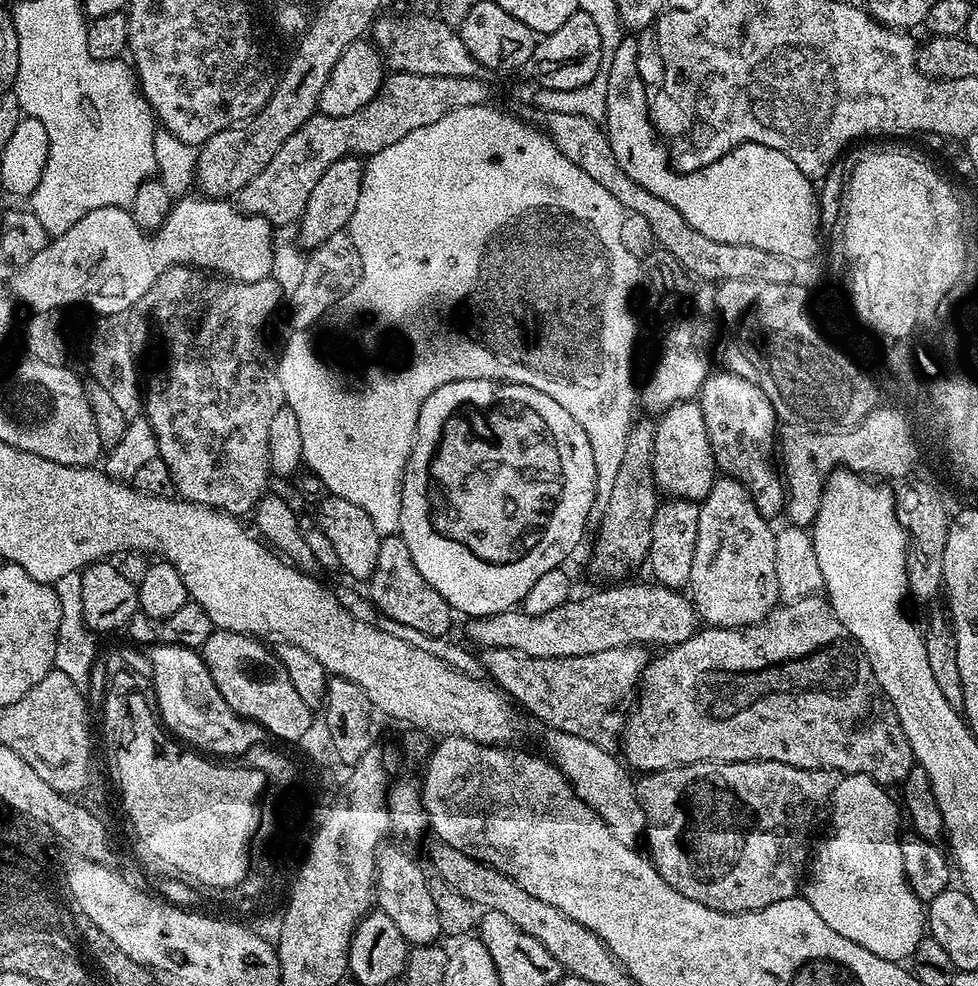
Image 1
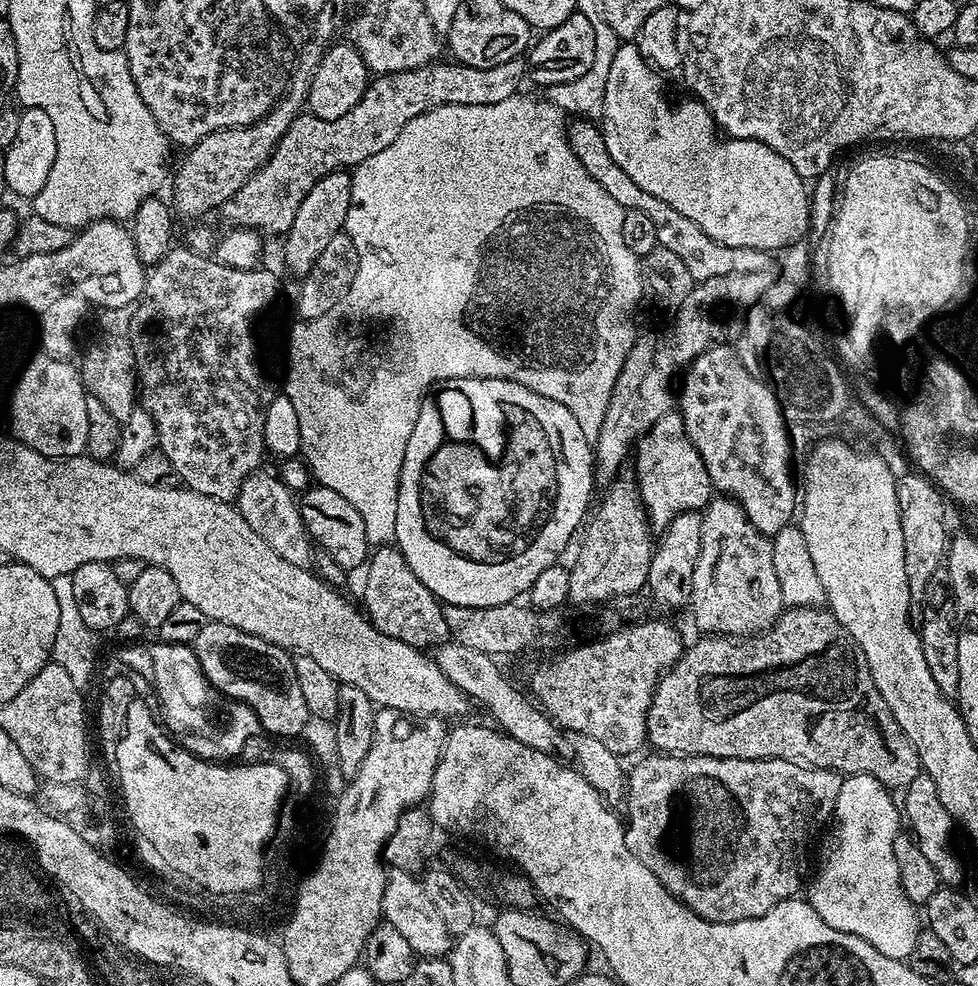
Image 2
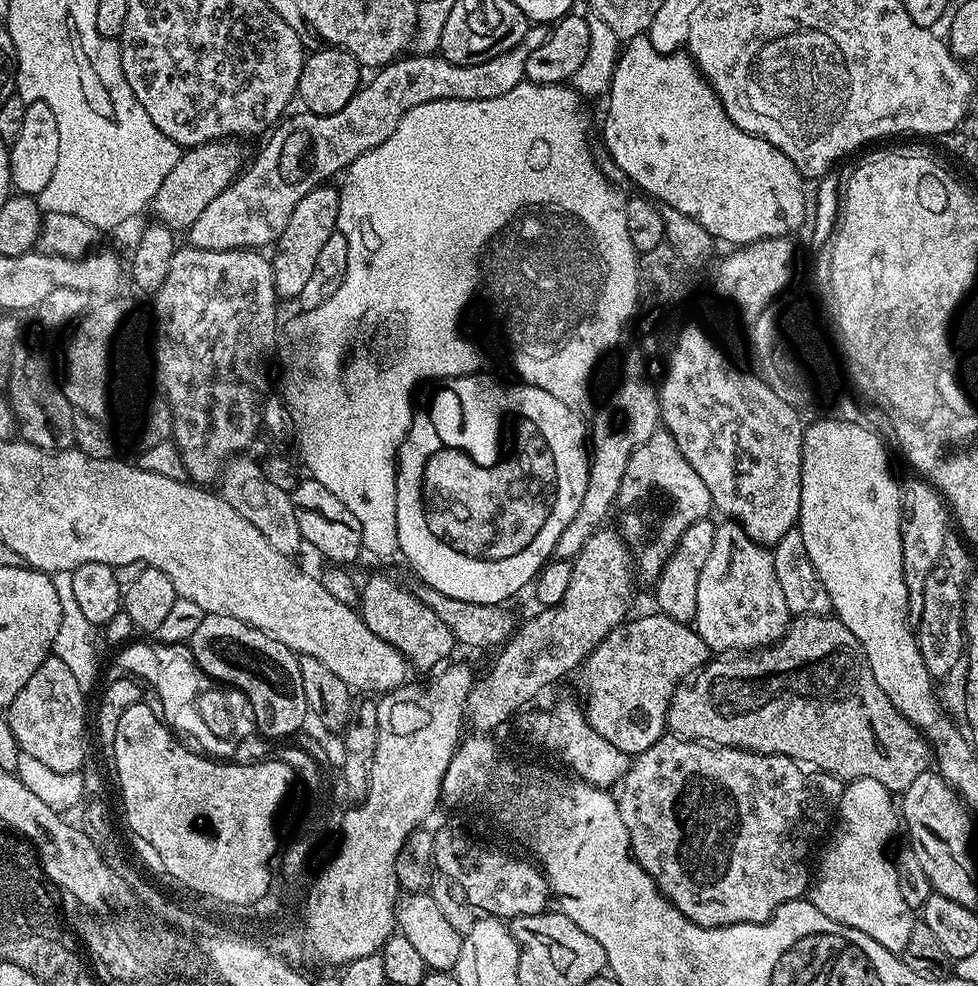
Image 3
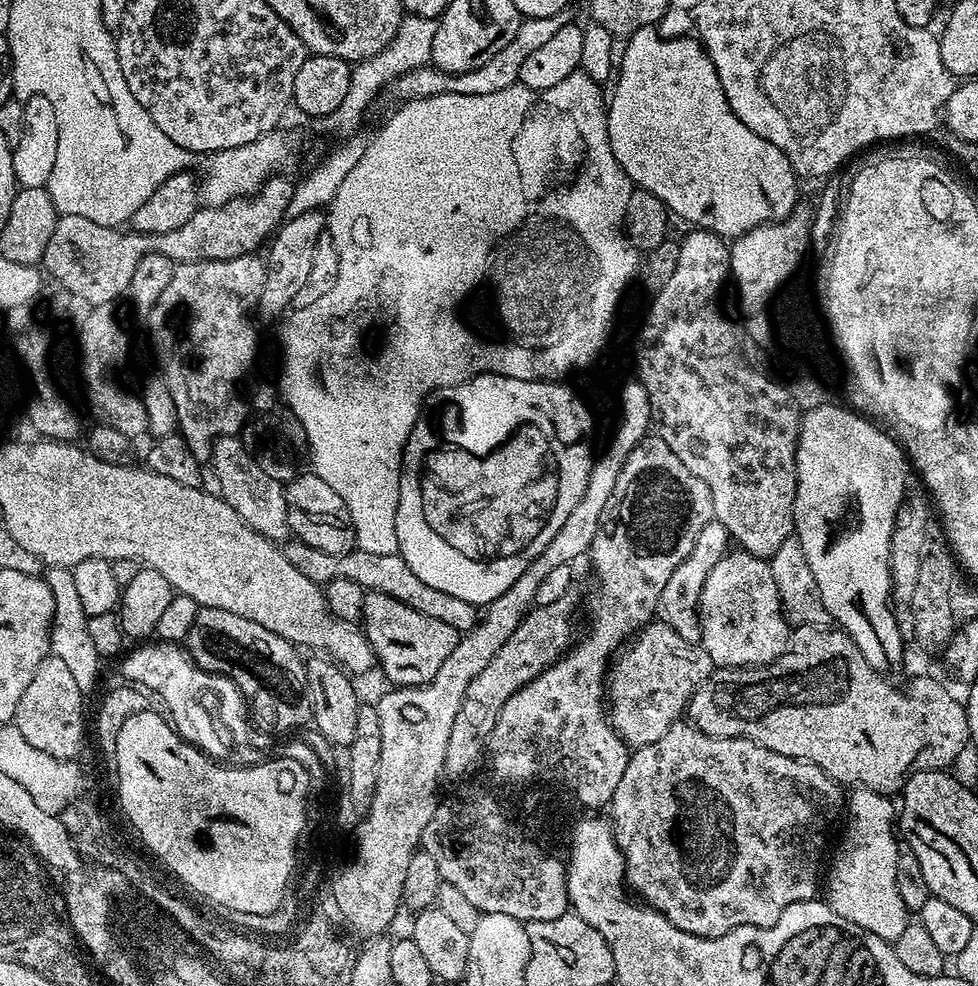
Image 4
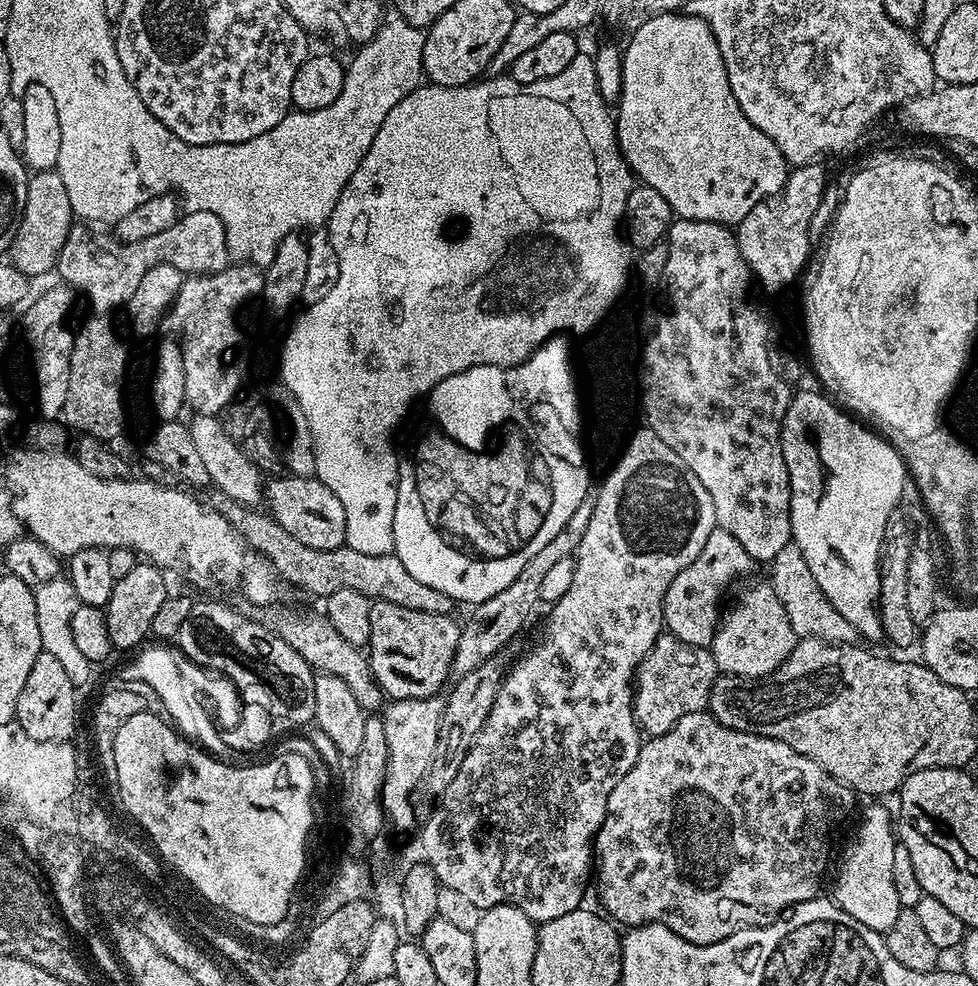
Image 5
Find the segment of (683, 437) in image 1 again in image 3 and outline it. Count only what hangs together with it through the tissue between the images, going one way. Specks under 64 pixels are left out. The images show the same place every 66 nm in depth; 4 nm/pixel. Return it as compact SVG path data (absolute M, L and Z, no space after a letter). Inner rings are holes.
M658 430L630 458L626 466L626 474L622 474L622 486L616 495L614 505L615 511L620 511L620 524L618 531L624 537L631 558L634 561L634 568L640 572L649 582L655 581L663 572L665 564L671 558L673 552L684 537L692 528L694 522L705 519L713 511L714 505L710 498L710 490L706 490L706 482L698 478L698 470L686 462L682 450L674 442L670 433Z

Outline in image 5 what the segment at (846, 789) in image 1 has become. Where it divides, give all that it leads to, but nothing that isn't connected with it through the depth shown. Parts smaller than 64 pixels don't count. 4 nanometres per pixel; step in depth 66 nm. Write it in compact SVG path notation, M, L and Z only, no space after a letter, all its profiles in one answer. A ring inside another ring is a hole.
M868 802L860 812L860 821L856 824L856 833L848 840L844 848L844 857L840 860L840 873L836 876L836 893L834 899L836 904L850 914L850 918L858 918L862 926L870 926L870 930L885 933L890 926L894 926L894 918L898 918L901 912L898 902L898 893L894 891L892 874L894 871L894 846L898 842L897 833L894 831L894 818L883 808L883 803Z

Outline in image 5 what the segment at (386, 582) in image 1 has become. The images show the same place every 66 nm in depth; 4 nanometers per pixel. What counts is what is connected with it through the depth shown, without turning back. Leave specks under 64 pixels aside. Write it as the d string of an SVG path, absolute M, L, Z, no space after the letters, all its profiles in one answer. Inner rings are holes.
M385 600L371 601L370 606L370 638L366 647L368 665L372 667L374 678L380 683L385 697L392 700L409 700L410 698L426 698L435 696L444 683L449 683L448 676L453 675L452 663L454 650L458 650L458 638L461 625L455 624L452 616L438 614L422 614L422 610L406 610L406 606L394 606L394 602Z

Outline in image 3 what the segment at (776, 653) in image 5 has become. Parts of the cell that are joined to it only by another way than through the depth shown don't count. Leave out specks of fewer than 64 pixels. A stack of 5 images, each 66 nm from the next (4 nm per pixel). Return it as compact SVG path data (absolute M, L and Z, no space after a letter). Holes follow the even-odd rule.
M717 523L710 558L706 558L702 574L698 574L694 627L702 642L716 654L771 648L786 635L789 623L790 613L778 574L774 574L771 551L749 538L740 524Z

